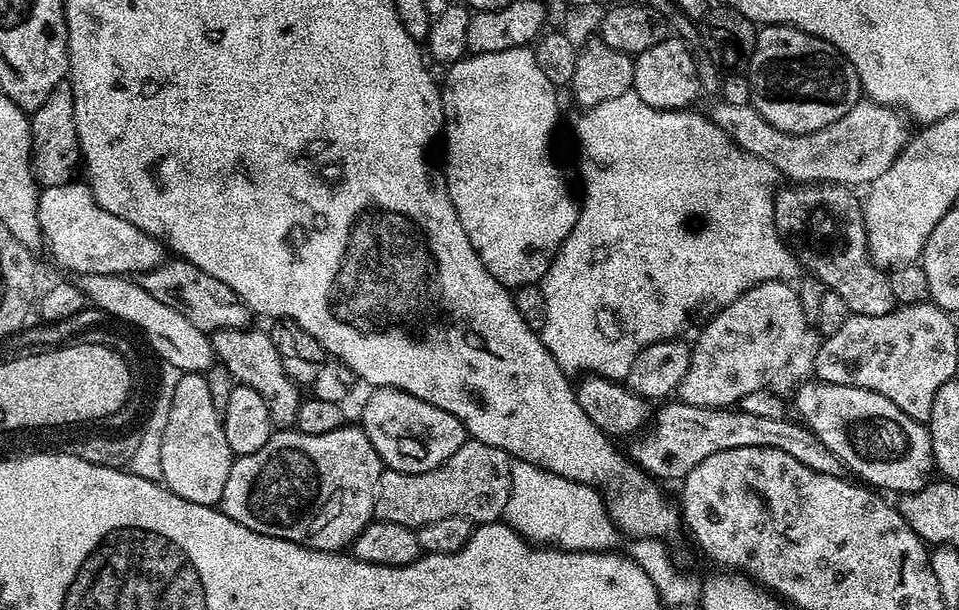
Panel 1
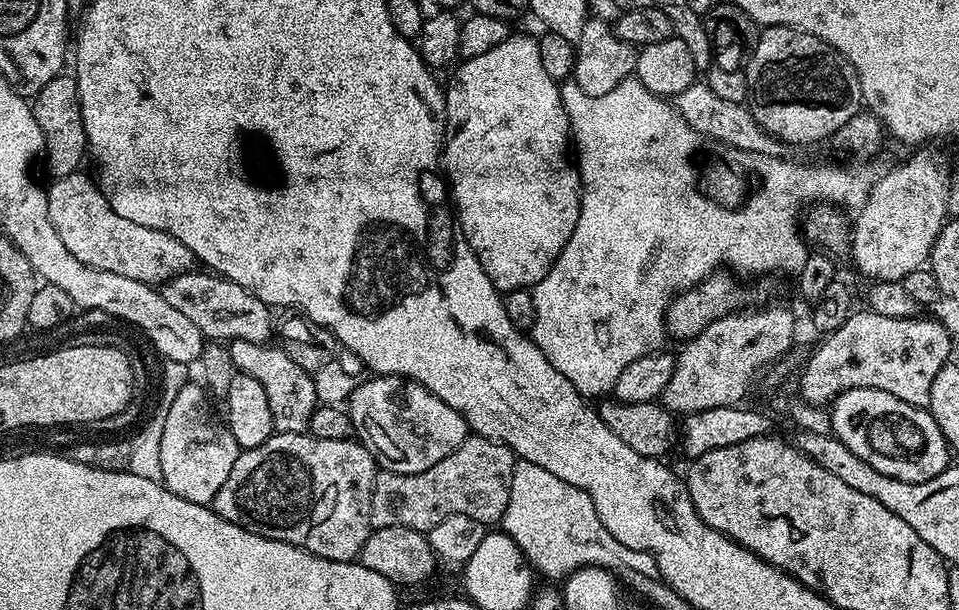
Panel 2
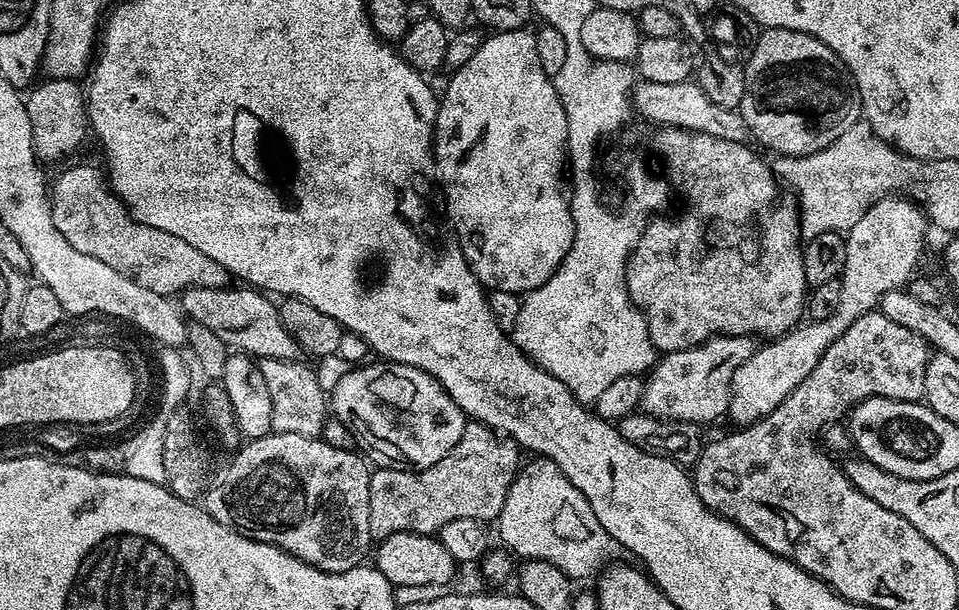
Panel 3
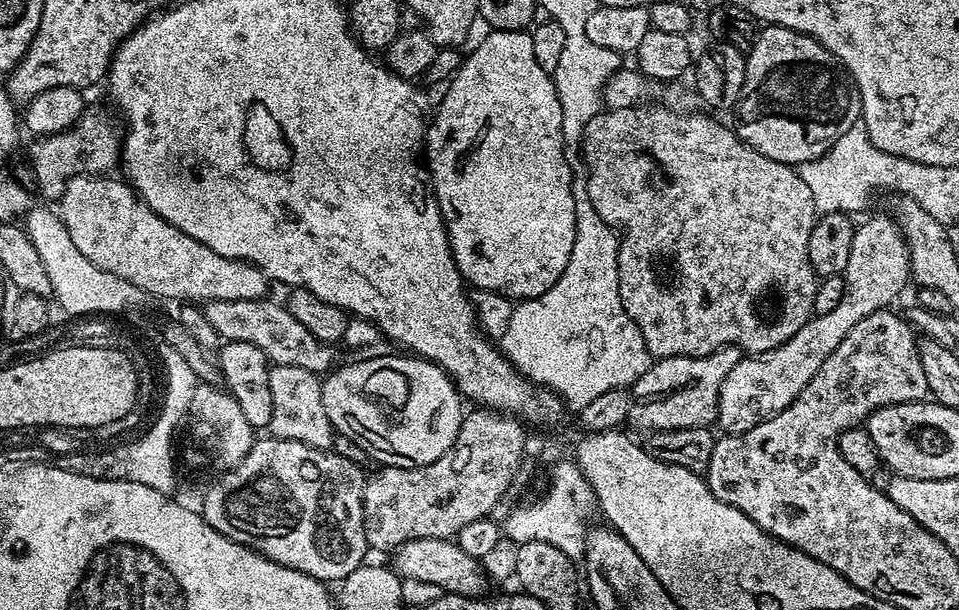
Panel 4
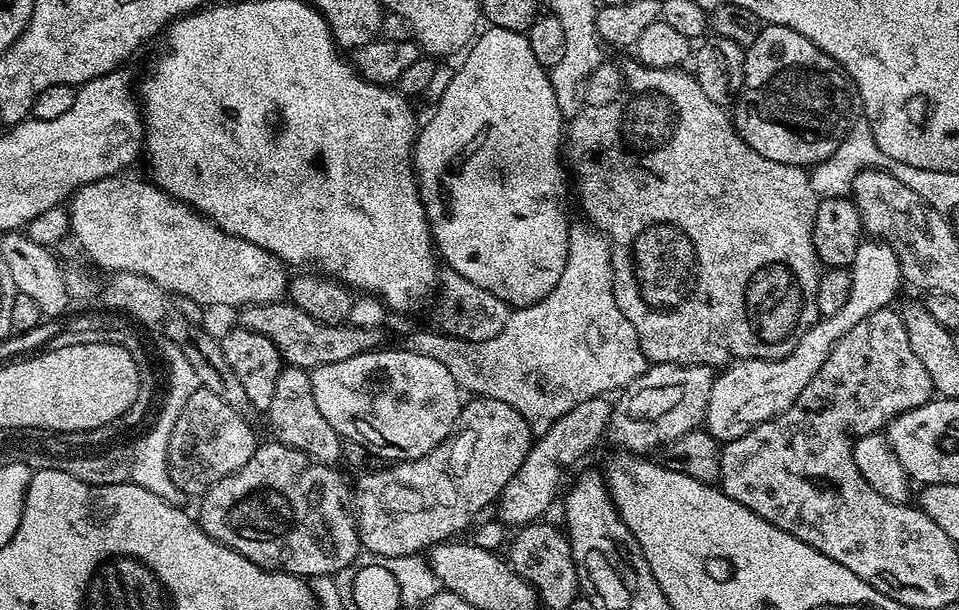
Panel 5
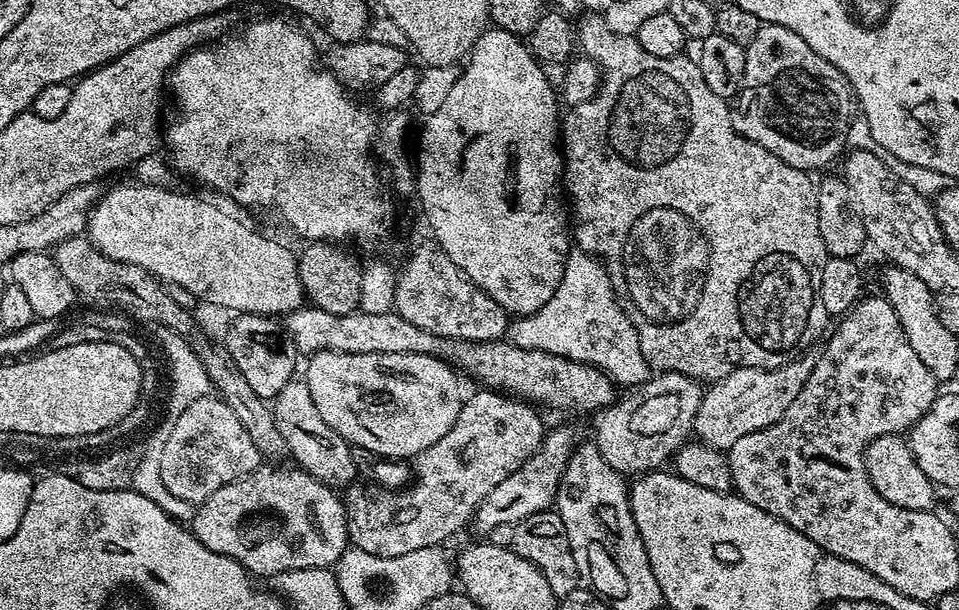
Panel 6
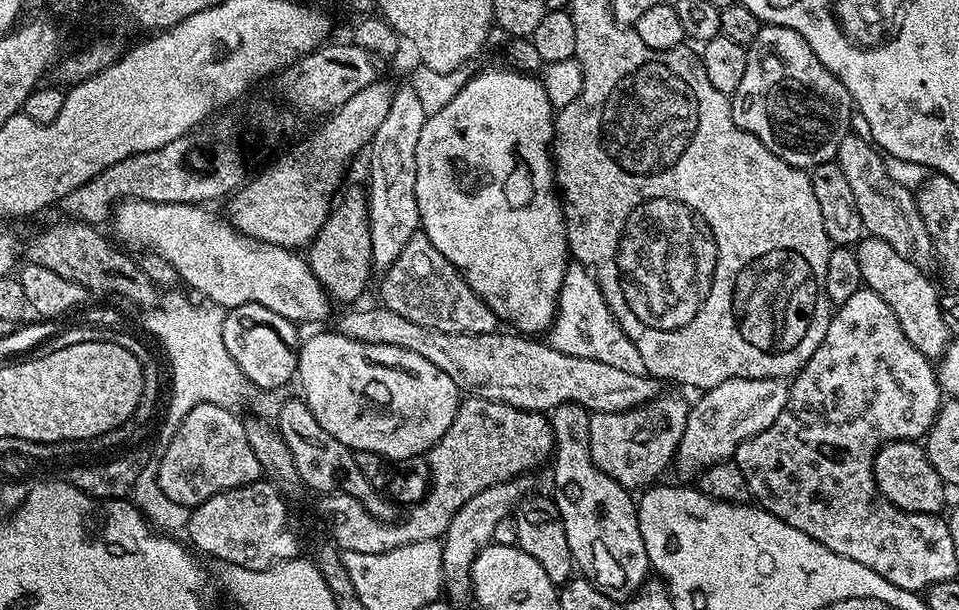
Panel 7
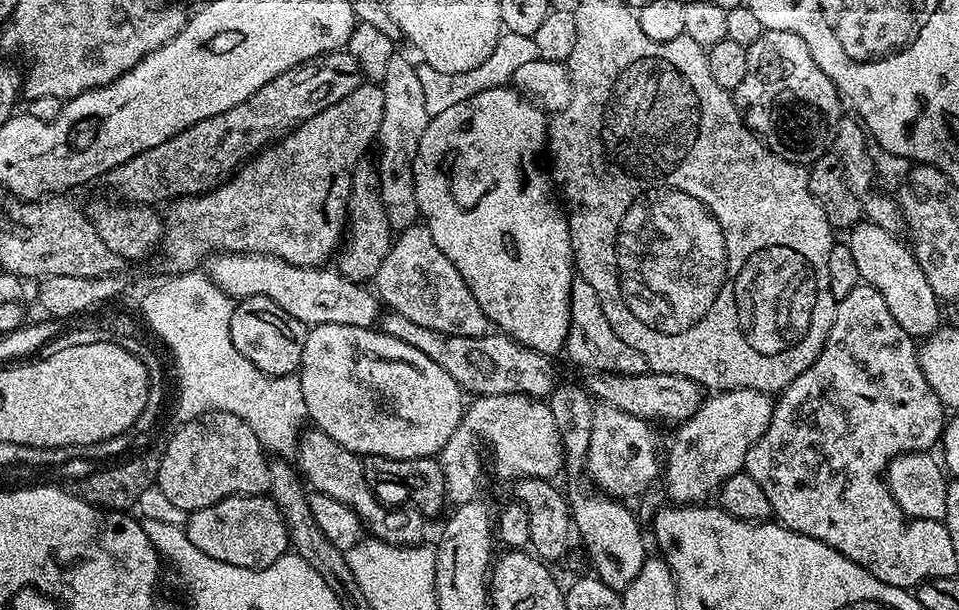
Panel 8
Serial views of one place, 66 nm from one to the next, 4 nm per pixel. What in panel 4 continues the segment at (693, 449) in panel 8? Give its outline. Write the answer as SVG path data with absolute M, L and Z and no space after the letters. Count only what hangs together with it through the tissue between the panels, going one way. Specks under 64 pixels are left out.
M887 215L886 217L872 216L864 225L860 224L855 229L853 245L850 247L850 260L846 263L842 275L844 278L842 302L838 302L838 306L834 306L834 310L830 310L830 314L813 315L811 320L804 323L802 330L798 330L798 334L794 334L794 338L782 342L782 346L769 352L745 355L734 366L734 370L730 370L730 374L726 374L726 378L722 382L722 390L718 394L718 410L716 411L716 424L718 428L721 428L719 430L721 433L729 436L742 436L745 432L754 430L754 426L769 420L774 414L786 410L786 406L790 406L790 402L794 402L794 398L798 398L798 394L802 394L806 382L810 382L810 378L814 378L814 374L818 374L822 362L826 362L826 358L830 358L830 354L834 350L838 350L838 342L842 342L842 338L846 338L846 334L850 334L850 330L854 330L854 326L858 326L858 322L862 322L862 318L875 312L885 311L899 298L900 291L910 284L910 275L908 248L894 219Z

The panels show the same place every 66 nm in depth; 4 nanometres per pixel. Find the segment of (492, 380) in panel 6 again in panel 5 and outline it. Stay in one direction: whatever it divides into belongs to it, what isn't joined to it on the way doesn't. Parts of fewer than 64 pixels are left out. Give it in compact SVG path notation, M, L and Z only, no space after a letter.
M290 302L250 304L239 309L238 316L239 327L265 335L279 350L283 363L293 368L311 370L330 362L346 362L346 358L354 358L381 347L381 333L375 328L355 328L347 322L323 324Z

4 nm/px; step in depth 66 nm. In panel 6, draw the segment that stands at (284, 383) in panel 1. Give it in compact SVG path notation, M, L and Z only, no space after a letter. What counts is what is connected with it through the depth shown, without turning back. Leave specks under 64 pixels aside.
M293 378L286 382L286 386L271 401L270 407L274 422L278 422L278 430L288 447L288 456L296 459L293 460L295 467L337 490L357 483L358 473L352 457L353 445L330 426L326 426L326 422L322 422L322 414L318 414L318 406L314 406L314 398L310 398L310 386L303 378Z

